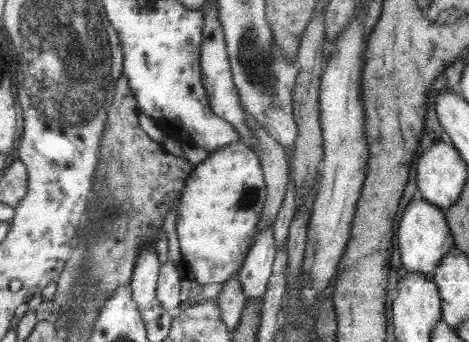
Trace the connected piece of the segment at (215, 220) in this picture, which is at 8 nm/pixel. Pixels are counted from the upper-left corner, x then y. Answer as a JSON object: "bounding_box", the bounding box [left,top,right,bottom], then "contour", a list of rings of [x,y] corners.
{"bounding_box":[175,141,266,286],"contour":[[[243,141],[233,142],[212,151],[204,160],[193,165],[175,210],[178,245],[182,262],[191,280],[203,286],[207,283],[223,283],[237,275],[250,251],[249,245],[253,243],[255,225],[259,221],[259,215],[262,215],[265,203],[266,181],[265,177],[261,177],[259,159],[251,147],[243,145]]]}

